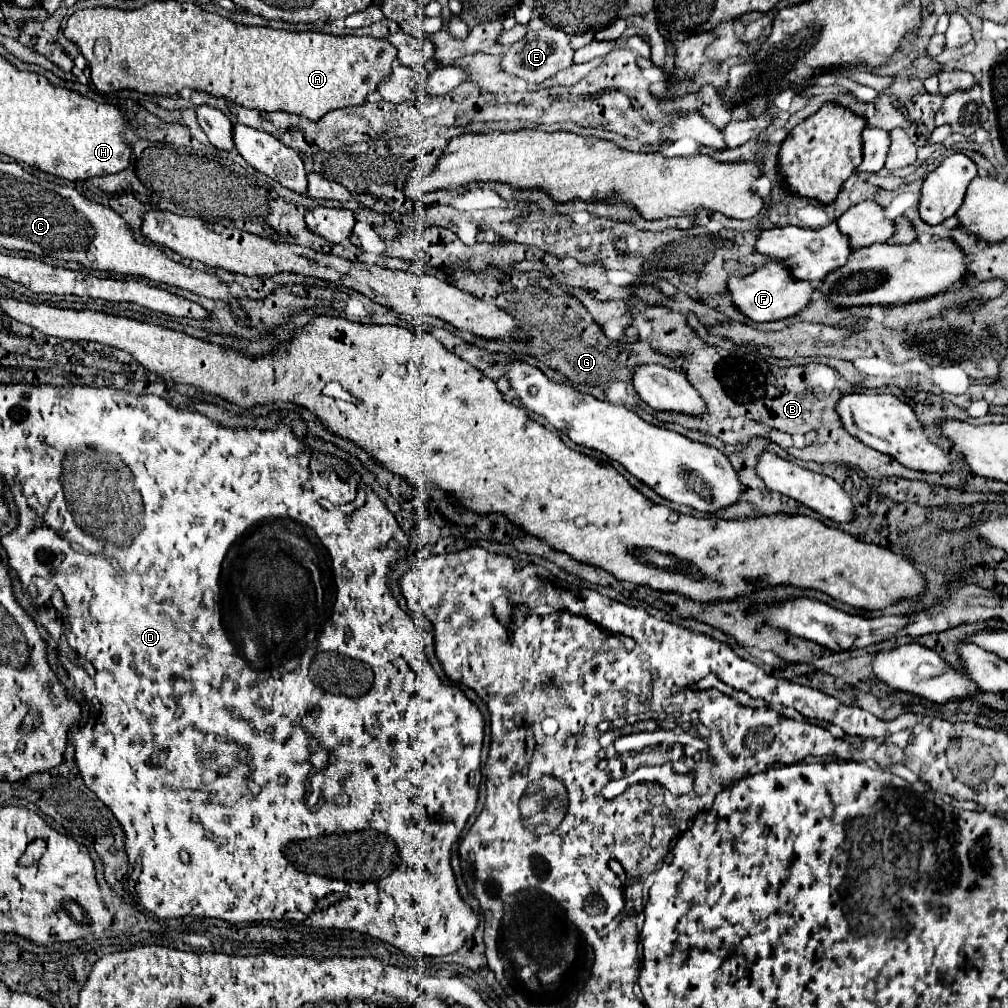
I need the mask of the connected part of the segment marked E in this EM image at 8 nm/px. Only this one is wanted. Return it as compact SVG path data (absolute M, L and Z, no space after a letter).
M544 27L540 31L528 31L524 39L516 41L512 47L508 47L504 51L504 57L502 57L502 71L512 75L512 77L518 77L518 79L524 79L526 83L542 83L546 81L548 77L556 75L560 69L566 69L572 65L572 47L568 45L568 35L560 29L554 29L554 27Z

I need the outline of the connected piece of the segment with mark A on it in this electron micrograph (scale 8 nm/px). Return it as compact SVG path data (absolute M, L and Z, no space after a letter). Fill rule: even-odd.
M152 1L136 11L104 7L82 9L68 19L64 35L88 61L92 83L100 93L132 89L146 95L174 97L188 87L194 91L206 91L212 97L228 99L246 109L286 111L310 121L322 119L328 111L364 103L366 95L374 93L376 85L390 73L390 65L396 59L396 49L386 39L246 27L236 25L218 13L208 13L196 3L178 1Z

